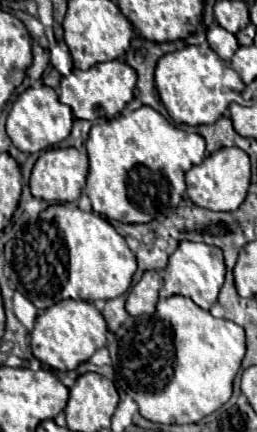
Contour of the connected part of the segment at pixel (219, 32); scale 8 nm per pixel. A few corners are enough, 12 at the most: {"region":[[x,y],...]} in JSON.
{"region":[[219,25],[207,31],[209,47],[229,61],[239,49],[233,33]]}

